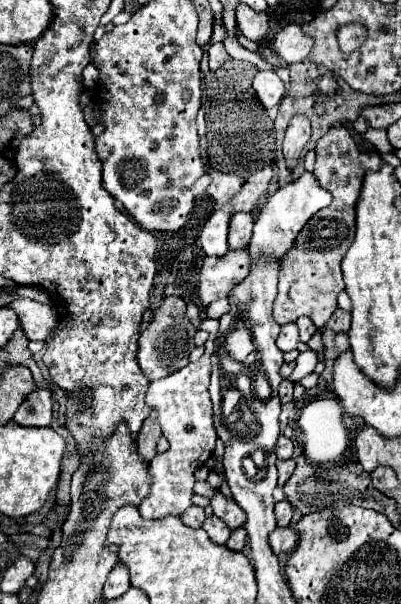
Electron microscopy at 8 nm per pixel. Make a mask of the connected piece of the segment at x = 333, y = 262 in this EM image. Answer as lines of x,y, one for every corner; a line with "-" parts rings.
345,126
329,128
329,132
317,142
315,152
317,152
317,160
315,160
313,174
319,178
321,186
325,186
333,194
333,202
331,202
331,206
319,210
305,224
305,228
299,232
293,248
287,250
287,254
283,256
281,272
279,272
279,294
273,304
273,314
279,324
295,322
299,316
309,316
317,328
323,328
325,322
331,318
331,314
337,308
339,292
345,290
345,282
343,282
343,274
341,274
341,260
355,236
355,206
357,206
357,200
359,200
359,194
363,188
363,178
369,170
379,170
383,160
381,160
379,152
359,152
353,134

